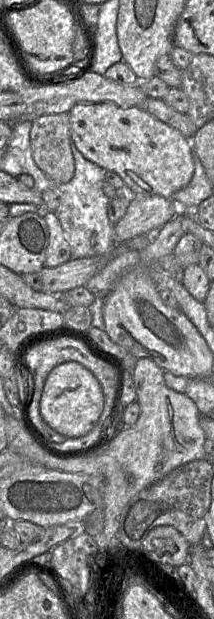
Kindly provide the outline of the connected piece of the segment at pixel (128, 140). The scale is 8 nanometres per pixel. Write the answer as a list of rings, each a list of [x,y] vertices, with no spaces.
[[[77,104],[69,111],[69,117],[71,139],[80,153],[104,170],[118,174],[129,194],[170,199],[191,181],[194,173],[191,141],[141,107]]]

